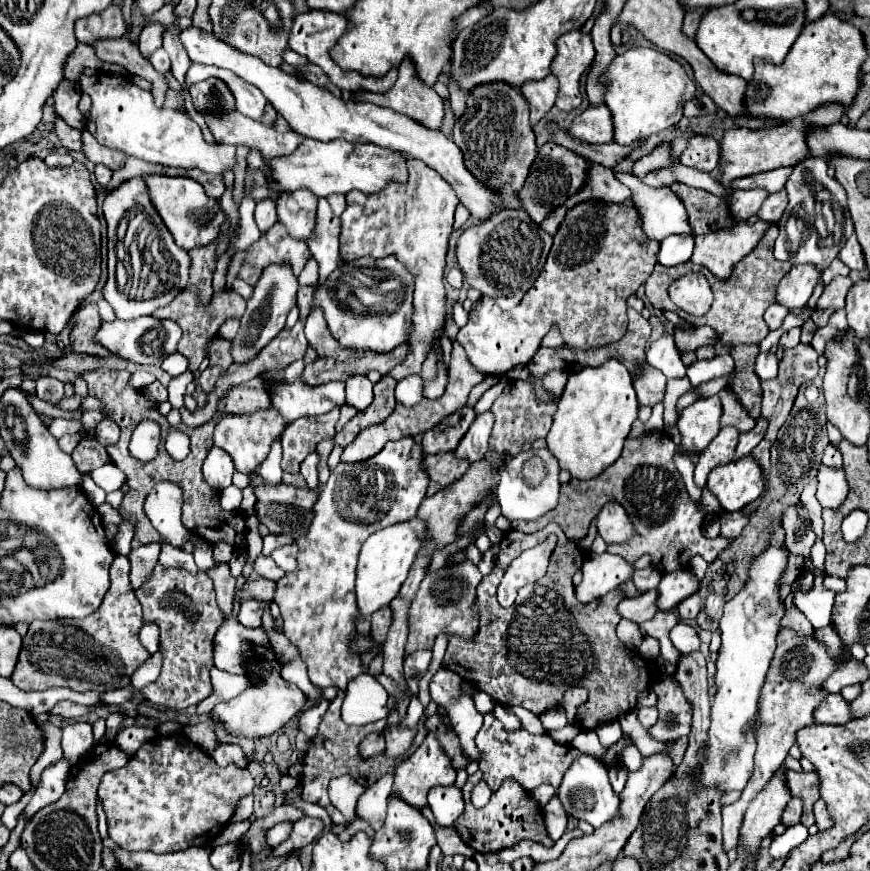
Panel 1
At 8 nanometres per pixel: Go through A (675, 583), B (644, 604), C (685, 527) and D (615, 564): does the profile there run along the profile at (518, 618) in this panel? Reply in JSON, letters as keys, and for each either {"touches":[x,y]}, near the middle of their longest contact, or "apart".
{"A":{"touches":[658,582]},"B":{"touches":[631,597]},"C":{"touches":[522,532]},"D":{"touches":[617,587]}}

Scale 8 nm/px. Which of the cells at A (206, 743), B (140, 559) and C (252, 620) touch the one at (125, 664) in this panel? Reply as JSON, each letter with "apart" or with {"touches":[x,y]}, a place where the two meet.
{"A":"apart","B":{"touches":[128,573]},"C":"apart"}

